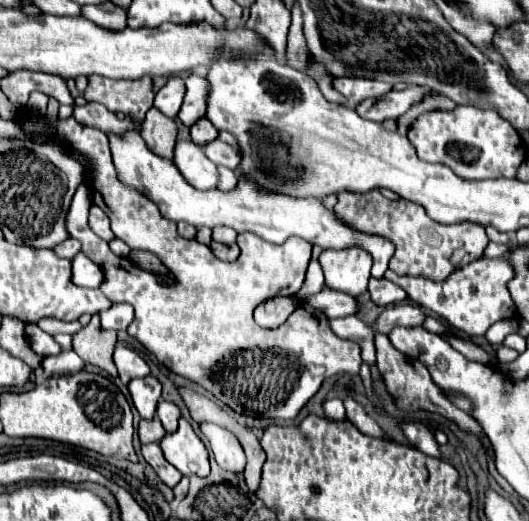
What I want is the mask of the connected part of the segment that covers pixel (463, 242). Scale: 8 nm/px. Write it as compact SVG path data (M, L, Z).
M370 191L364 195L356 193L340 193L338 203L334 205L336 217L350 225L352 229L366 233L366 235L380 235L390 239L396 247L390 269L398 275L414 275L414 277L432 277L444 281L452 271L460 269L460 265L470 263L476 257L482 257L488 237L482 225L476 223L456 223L456 225L442 225L432 221L426 211L410 203L406 199L390 201L380 191Z

